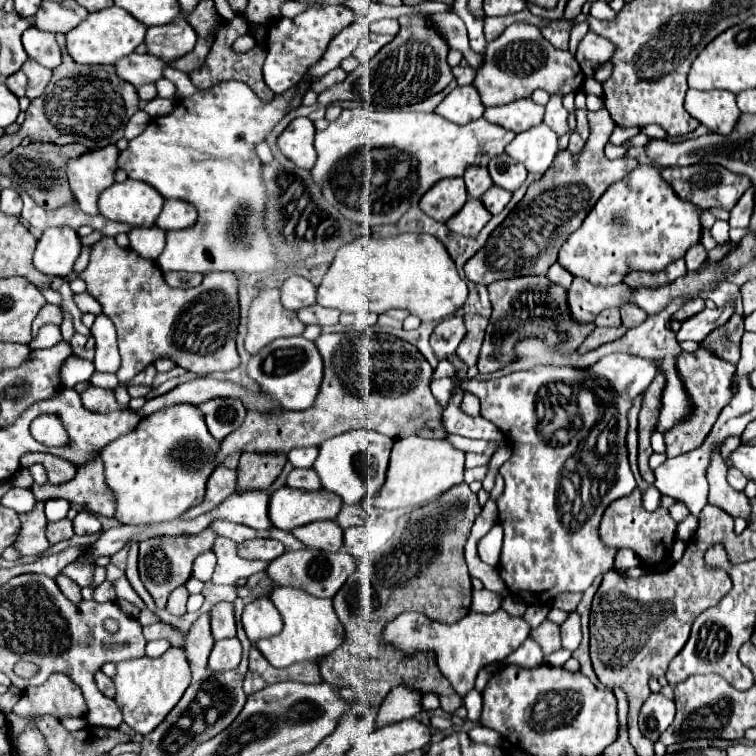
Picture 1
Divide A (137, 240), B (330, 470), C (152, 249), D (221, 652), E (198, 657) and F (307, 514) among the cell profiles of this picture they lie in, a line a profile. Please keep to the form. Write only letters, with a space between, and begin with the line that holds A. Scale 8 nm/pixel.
A C
B
D
E
F

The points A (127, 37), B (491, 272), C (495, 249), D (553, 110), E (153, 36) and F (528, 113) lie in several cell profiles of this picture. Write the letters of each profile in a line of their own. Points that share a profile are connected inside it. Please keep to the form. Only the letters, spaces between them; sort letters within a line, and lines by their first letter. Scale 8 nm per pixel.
A
B C
D
E
F

